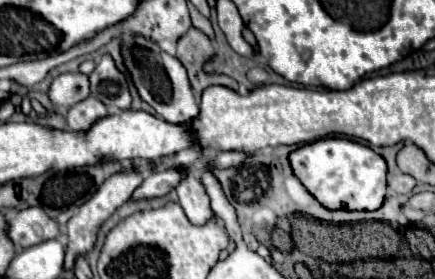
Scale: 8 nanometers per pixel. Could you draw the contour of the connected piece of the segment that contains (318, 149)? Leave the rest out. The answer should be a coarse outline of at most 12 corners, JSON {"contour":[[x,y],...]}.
{"contour":[[340,137],[288,155],[326,209],[374,211],[386,161]]}

